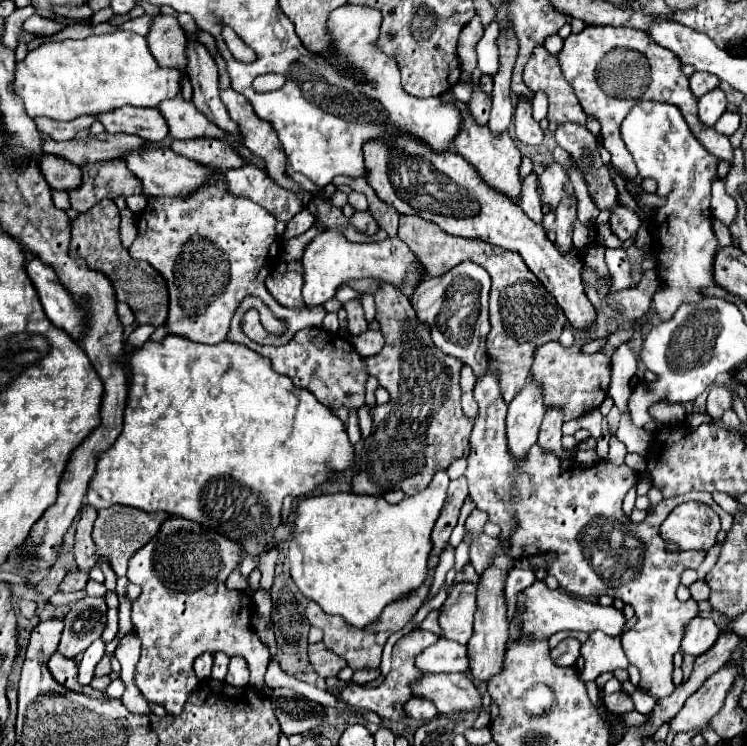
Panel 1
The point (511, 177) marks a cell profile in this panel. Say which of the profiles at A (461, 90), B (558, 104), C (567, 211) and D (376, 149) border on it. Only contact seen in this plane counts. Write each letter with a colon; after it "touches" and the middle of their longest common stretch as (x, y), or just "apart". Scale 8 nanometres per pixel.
A: touches (457, 99)
B: apart
C: apart
D: touches (483, 179)

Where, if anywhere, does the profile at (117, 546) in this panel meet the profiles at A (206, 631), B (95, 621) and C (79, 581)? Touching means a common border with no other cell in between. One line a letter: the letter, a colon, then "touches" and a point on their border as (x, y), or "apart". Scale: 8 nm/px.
A: touches (145, 544)
B: apart
C: apart

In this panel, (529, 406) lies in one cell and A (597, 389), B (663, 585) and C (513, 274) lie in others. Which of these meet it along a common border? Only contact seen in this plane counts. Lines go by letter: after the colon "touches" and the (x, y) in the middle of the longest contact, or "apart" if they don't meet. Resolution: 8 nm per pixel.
A: touches (540, 389)
B: touches (507, 439)
C: touches (519, 390)

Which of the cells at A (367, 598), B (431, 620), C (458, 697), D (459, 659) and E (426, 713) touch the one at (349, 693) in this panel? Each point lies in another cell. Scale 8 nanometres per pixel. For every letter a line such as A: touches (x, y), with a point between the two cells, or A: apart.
A: apart
B: touches (430, 631)
C: touches (415, 683)
D: touches (419, 654)
E: touches (403, 707)

